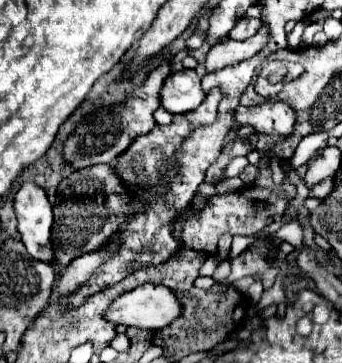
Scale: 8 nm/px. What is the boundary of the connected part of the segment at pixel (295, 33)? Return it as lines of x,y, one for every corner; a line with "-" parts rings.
305,20
296,23
295,28
292,30
290,34
287,35
288,49
298,48
298,41
301,41
301,36
303,34
303,31
308,24
309,22
308,21
305,22

